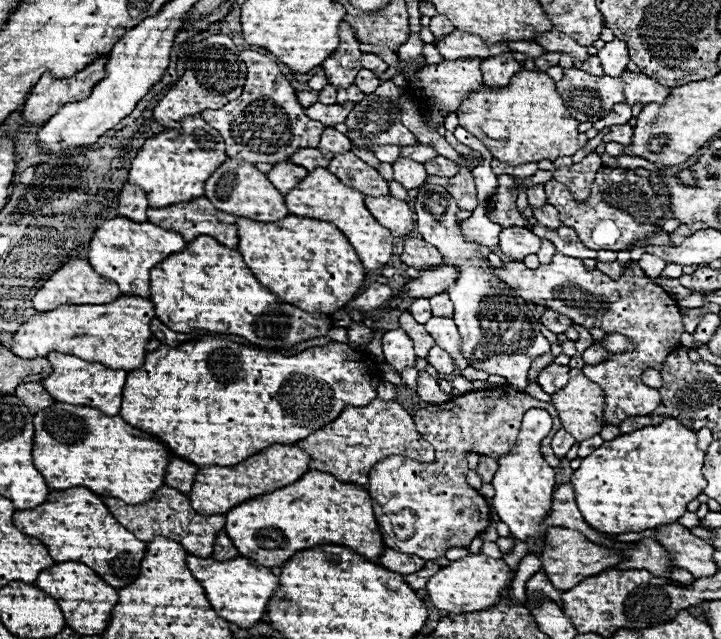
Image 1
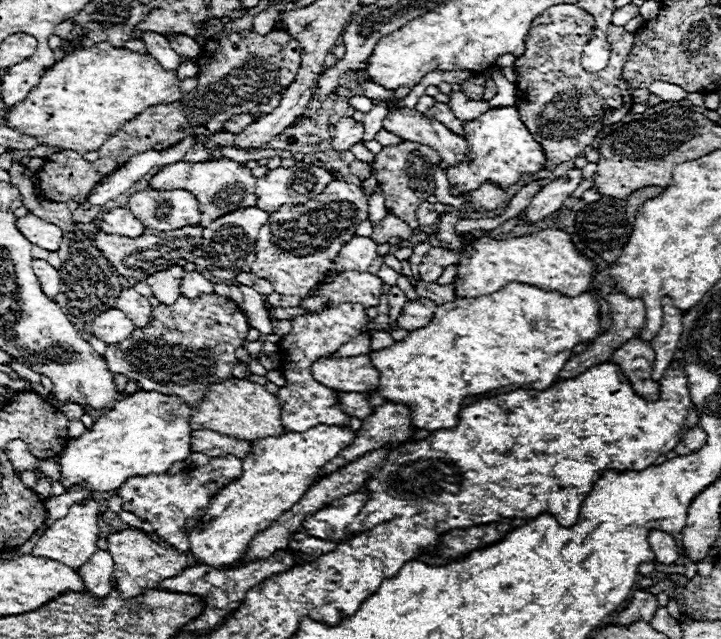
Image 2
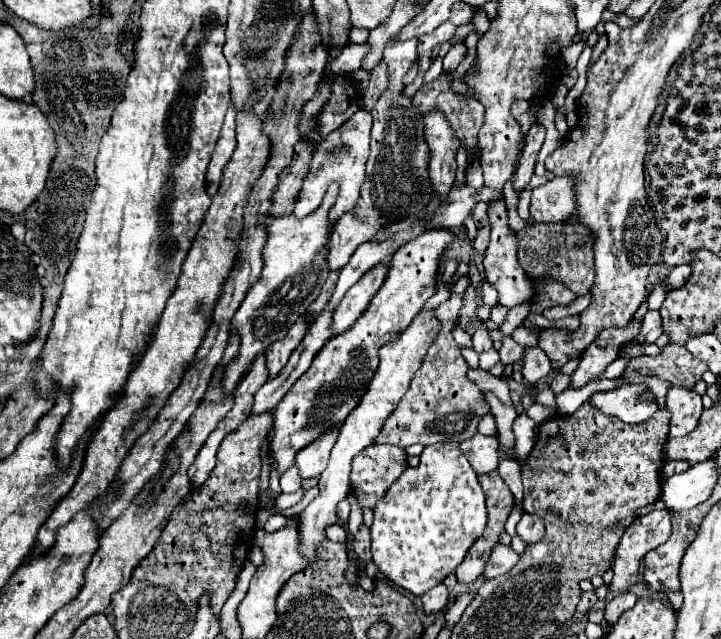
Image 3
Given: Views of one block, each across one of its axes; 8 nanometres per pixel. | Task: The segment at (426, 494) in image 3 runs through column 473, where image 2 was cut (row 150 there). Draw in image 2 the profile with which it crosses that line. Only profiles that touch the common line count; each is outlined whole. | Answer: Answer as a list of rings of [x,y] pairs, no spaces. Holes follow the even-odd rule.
[[[516,106],[492,108],[476,120],[464,122],[464,138],[466,142],[470,142],[470,162],[458,162],[446,168],[446,178],[450,186],[466,190],[466,194],[478,190],[478,186],[486,182],[502,190],[510,190],[510,186],[514,186],[522,176],[534,176],[546,166],[544,150],[520,120]]]

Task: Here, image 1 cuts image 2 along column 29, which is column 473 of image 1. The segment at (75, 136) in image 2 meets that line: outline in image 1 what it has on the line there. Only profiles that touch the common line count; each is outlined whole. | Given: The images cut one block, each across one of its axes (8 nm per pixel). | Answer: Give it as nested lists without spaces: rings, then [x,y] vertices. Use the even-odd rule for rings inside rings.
[[[522,70],[512,78],[504,90],[478,90],[470,94],[458,108],[460,126],[480,138],[492,156],[506,164],[526,164],[540,160],[556,160],[558,156],[572,156],[578,150],[578,120],[566,110],[562,96],[556,92],[556,82],[546,72]],[[486,120],[500,120],[508,132],[508,138],[494,140],[482,130]]]

